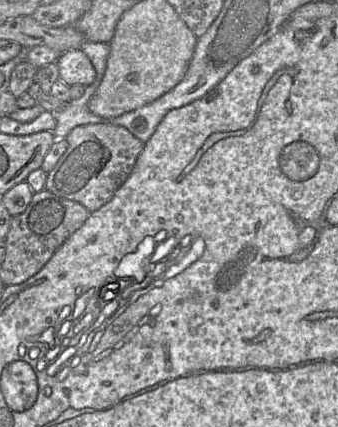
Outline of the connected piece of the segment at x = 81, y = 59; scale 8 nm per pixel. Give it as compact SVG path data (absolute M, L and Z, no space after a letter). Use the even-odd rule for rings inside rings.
M79 48L62 53L57 60L59 79L68 86L83 85L95 81L96 71L90 59Z

